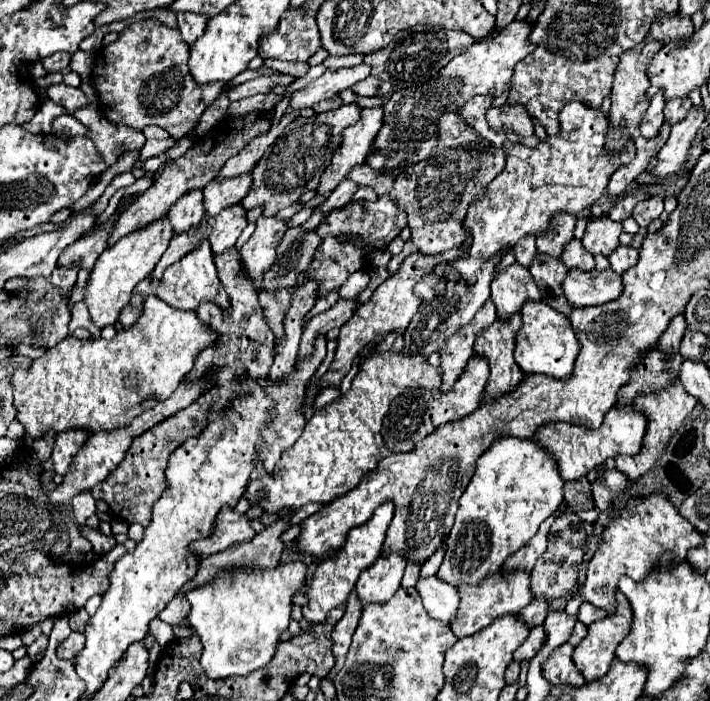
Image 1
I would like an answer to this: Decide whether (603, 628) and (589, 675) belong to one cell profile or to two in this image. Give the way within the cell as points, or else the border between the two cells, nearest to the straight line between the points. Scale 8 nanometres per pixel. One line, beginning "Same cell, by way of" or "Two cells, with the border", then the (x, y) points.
Same cell, by way of (591, 649), (586, 655)

